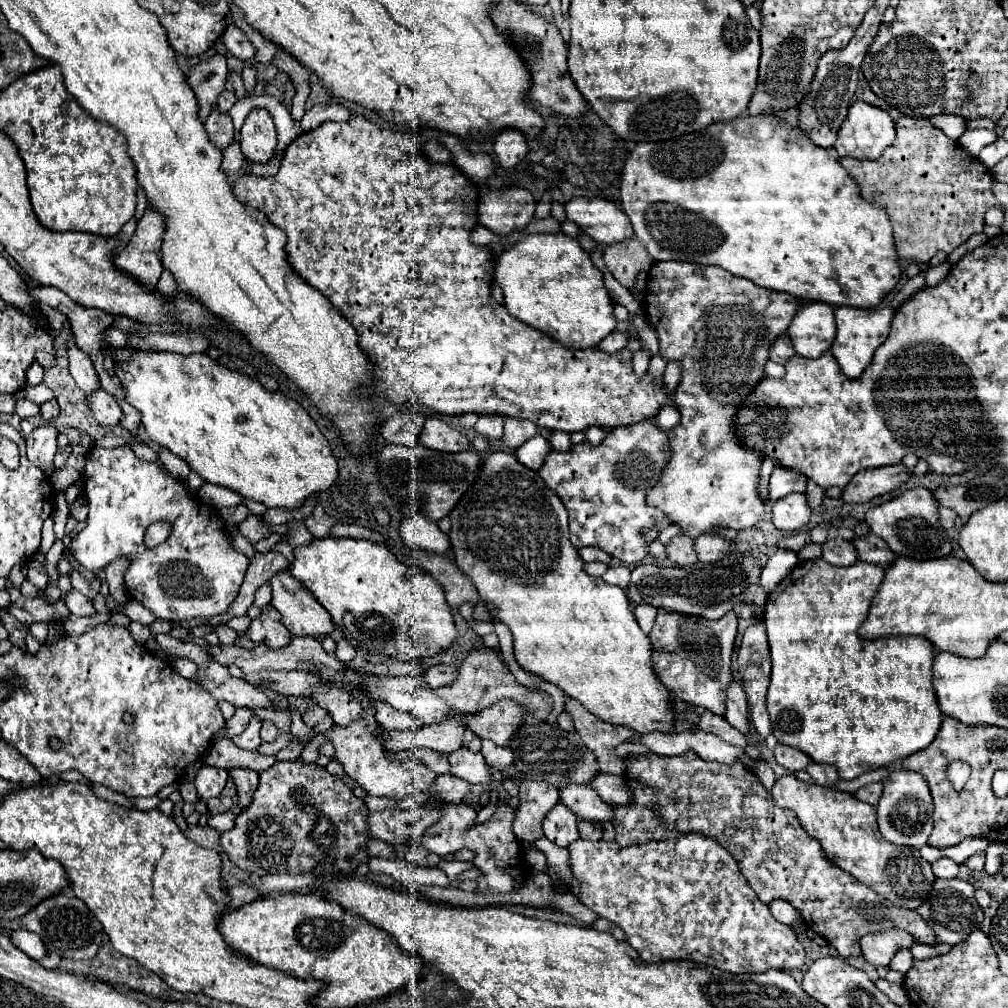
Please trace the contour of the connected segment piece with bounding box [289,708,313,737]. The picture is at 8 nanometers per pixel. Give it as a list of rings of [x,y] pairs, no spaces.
[[[290,708],[289,710],[291,711],[291,733],[297,737],[309,736],[313,728],[303,722],[296,709]]]

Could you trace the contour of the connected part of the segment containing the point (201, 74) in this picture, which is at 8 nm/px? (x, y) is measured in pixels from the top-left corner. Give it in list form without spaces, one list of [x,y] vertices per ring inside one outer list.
[[[215,53],[191,67],[187,75],[187,85],[195,93],[199,119],[203,123],[211,115],[211,111],[217,109],[217,99],[221,93],[225,93],[227,75],[229,75],[227,57],[221,53]]]

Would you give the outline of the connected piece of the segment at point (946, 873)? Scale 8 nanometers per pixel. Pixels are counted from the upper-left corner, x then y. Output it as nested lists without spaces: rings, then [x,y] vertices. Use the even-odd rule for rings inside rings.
[[[937,859],[933,863],[933,873],[939,879],[953,879],[957,877],[957,863],[951,859]]]

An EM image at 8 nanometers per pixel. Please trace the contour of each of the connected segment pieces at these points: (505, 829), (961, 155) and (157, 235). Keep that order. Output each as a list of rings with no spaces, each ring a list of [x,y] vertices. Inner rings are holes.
[[[443,803],[441,821],[437,821],[437,825],[429,827],[423,833],[423,837],[419,837],[415,843],[439,857],[457,853],[463,847],[473,849],[477,853],[473,863],[475,863],[475,867],[479,867],[485,873],[477,881],[479,893],[511,893],[511,889],[515,885],[513,877],[521,871],[519,841],[517,841],[517,837],[513,837],[513,831],[511,831],[513,815],[515,815],[515,811],[507,803],[497,803],[495,813],[485,823],[475,823],[475,809],[469,807],[467,803]]]
[[[901,117],[895,129],[895,143],[879,159],[844,157],[839,163],[859,185],[863,199],[887,211],[899,257],[929,263],[935,251],[951,253],[971,235],[983,231],[985,211],[993,205],[999,207],[991,193],[991,171],[927,119]]]
[[[151,205],[145,209],[145,215],[137,223],[137,231],[127,243],[127,247],[115,259],[115,265],[135,279],[145,283],[147,287],[155,287],[159,275],[163,271],[159,249],[163,245],[165,235],[165,217],[159,215]]]

